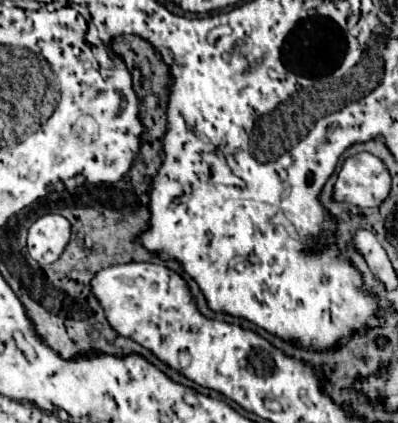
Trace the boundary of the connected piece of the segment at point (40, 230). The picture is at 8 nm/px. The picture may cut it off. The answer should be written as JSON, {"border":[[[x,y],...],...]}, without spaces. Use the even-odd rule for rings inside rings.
{"border":[[[49,213],[39,217],[27,235],[29,255],[39,263],[53,263],[59,259],[68,244],[71,227],[65,217]]]}

